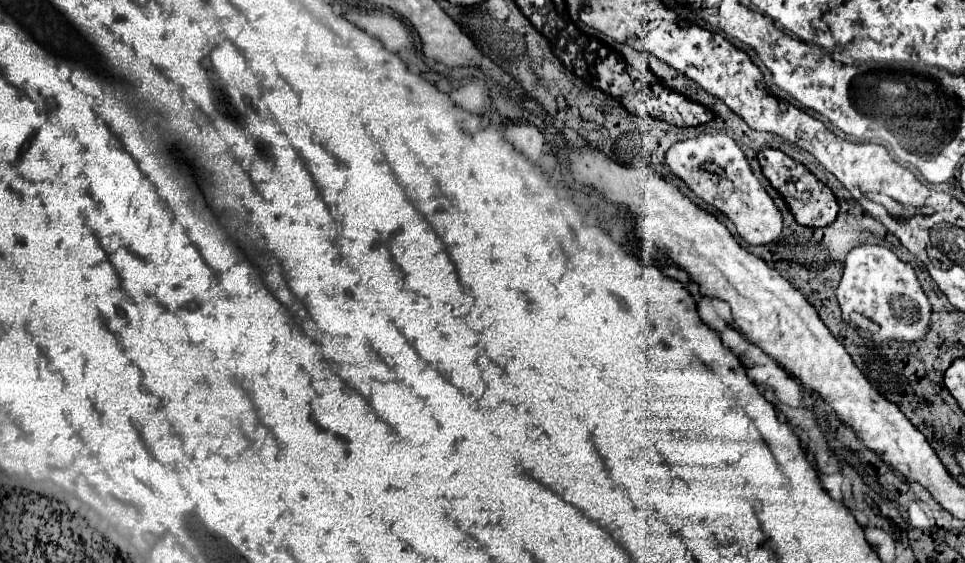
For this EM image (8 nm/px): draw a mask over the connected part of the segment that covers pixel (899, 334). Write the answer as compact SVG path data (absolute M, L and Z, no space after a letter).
M860 245L846 255L844 273L836 287L836 301L844 321L848 321L852 311L858 311L870 321L878 323L880 331L872 337L876 345L886 341L916 343L926 337L930 327L932 305L922 291L914 269L882 245Z

